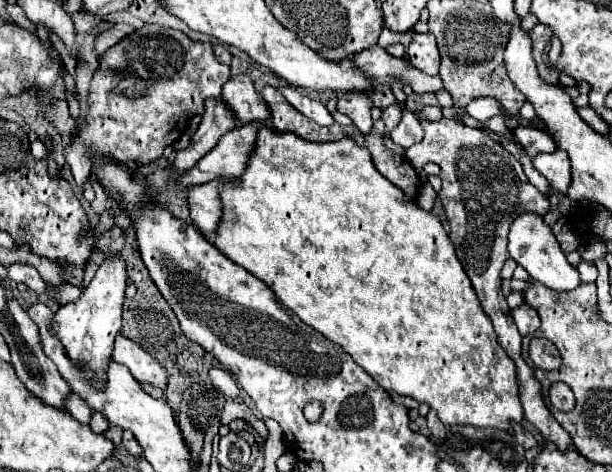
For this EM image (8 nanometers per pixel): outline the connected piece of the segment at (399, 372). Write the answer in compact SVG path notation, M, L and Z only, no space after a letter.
M268 124L258 128L258 136L254 142L254 152L242 172L242 176L220 176L222 182L220 202L222 202L222 220L218 224L218 232L214 234L214 246L224 252L232 262L246 268L250 274L266 282L278 300L292 310L304 324L320 332L324 338L340 344L356 364L360 364L386 392L396 392L402 396L410 396L420 404L426 402L432 410L438 412L438 418L444 424L472 424L478 428L500 428L512 434L512 422L522 422L524 408L518 398L518 380L516 366L506 356L504 348L496 342L490 318L482 312L480 302L474 294L474 288L456 258L454 244L450 242L442 222L432 212L426 212L416 206L416 202L408 200L402 190L398 190L390 180L386 180L380 172L376 172L372 164L372 156L366 148L356 146L350 138L342 138L338 142L308 142L290 132L274 132Z

